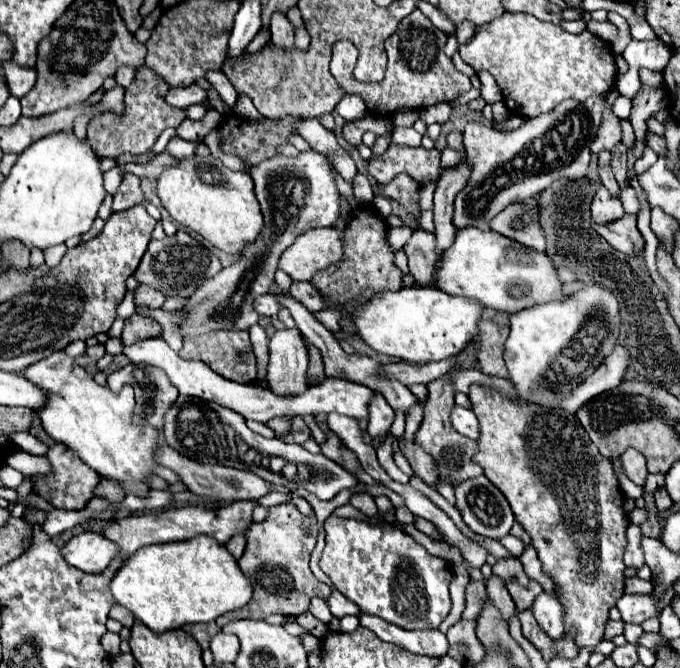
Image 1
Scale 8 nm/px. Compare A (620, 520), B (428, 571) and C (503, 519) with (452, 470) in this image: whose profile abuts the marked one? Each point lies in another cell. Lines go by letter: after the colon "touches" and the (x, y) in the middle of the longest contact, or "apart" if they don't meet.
A: touches (474, 457)
B: apart
C: touches (468, 480)

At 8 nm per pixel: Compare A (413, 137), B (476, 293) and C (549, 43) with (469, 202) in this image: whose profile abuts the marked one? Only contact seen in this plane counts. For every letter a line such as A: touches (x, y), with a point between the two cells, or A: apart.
A: apart
B: touches (474, 226)
C: touches (564, 100)

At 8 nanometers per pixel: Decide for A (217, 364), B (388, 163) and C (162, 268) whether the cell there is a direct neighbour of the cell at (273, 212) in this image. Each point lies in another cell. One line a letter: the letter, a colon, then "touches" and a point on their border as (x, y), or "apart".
A: touches (216, 329)
B: apart
C: touches (203, 282)

